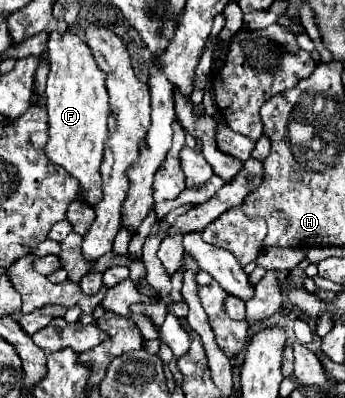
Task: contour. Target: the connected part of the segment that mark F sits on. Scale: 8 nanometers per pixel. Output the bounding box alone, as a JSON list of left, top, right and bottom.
[44,32,110,206]

